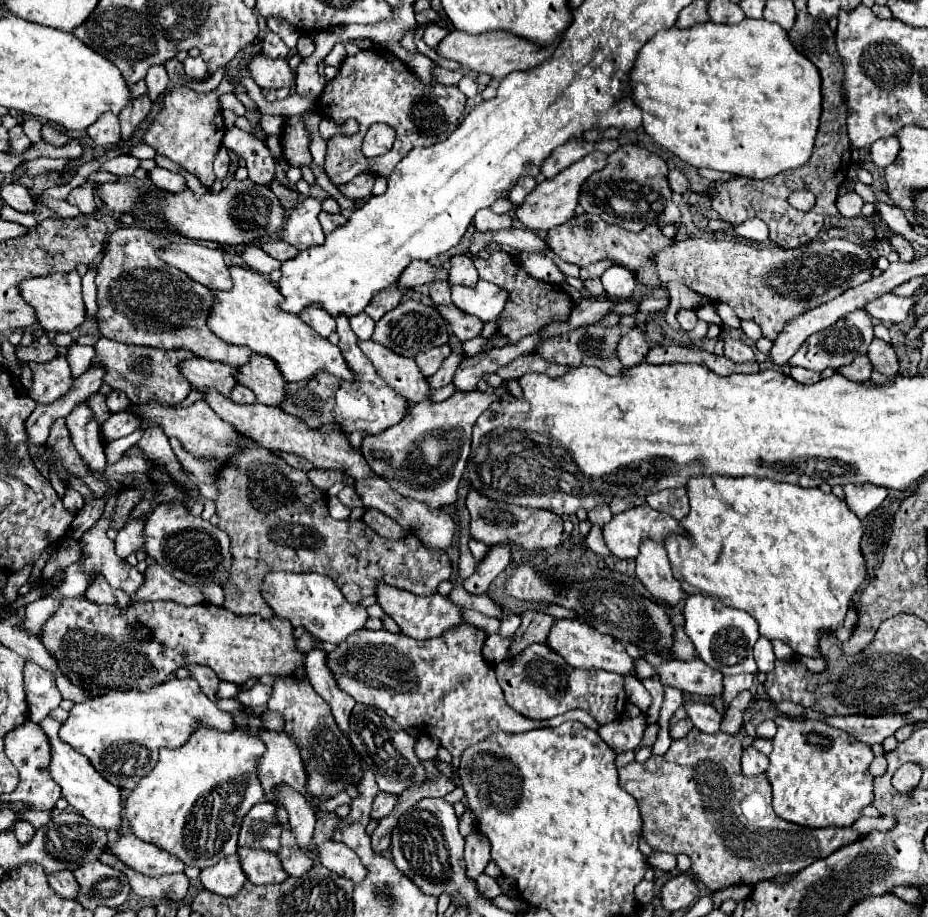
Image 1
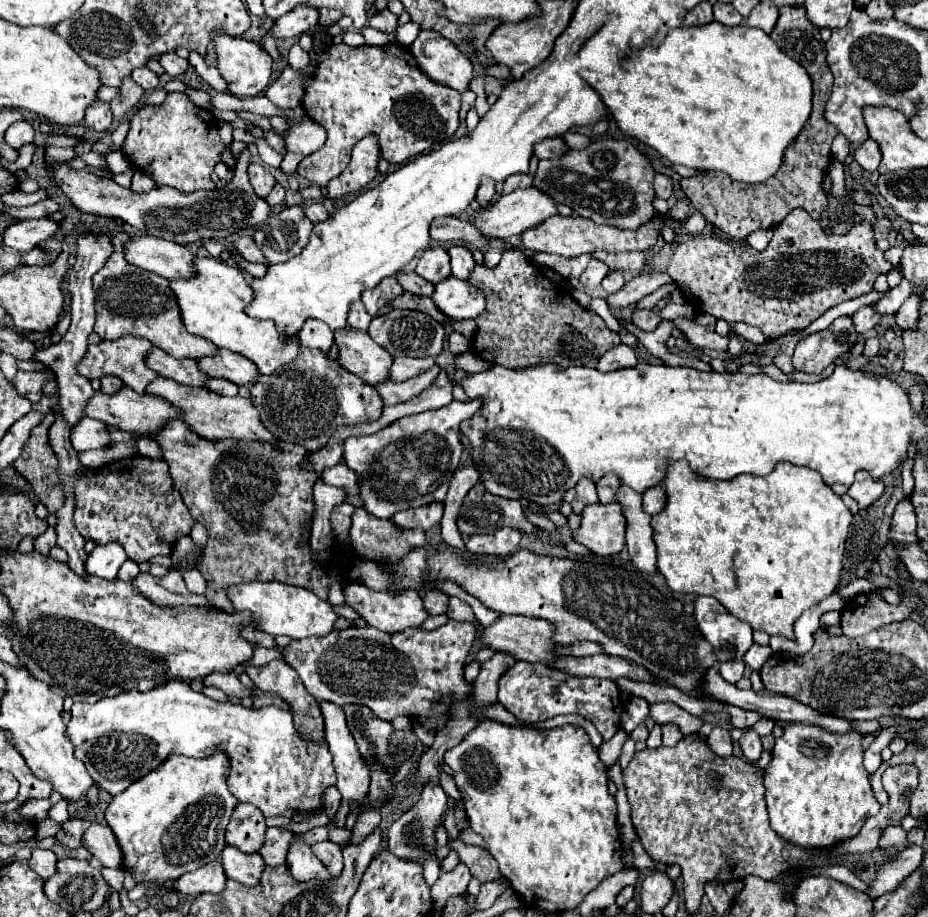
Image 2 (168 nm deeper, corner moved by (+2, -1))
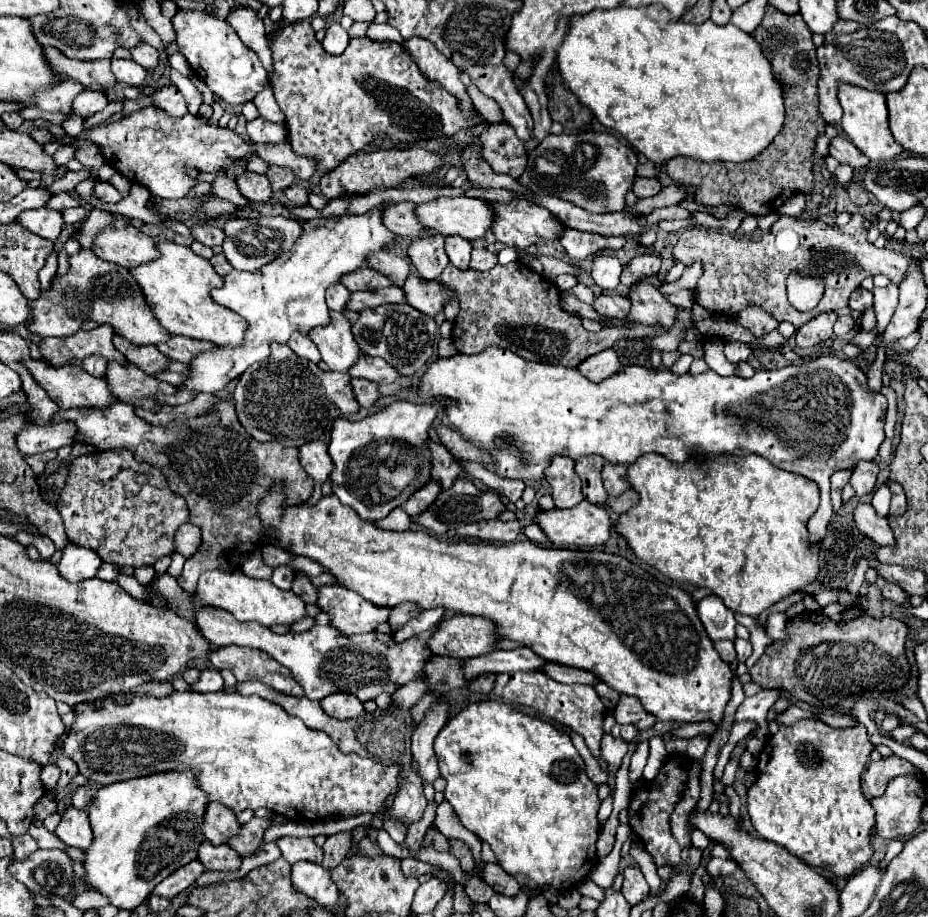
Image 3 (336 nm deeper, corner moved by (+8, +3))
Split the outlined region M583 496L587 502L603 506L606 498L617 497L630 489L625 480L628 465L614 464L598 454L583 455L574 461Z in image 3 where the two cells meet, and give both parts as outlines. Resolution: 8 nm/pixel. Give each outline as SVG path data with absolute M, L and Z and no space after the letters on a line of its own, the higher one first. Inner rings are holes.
M598 454L583 455L574 461L574 470L579 476L583 496L587 502L603 506L608 494L601 479L604 458Z
M604 460L600 475L608 497L617 497L630 489L630 484L625 480L628 465L614 464Z

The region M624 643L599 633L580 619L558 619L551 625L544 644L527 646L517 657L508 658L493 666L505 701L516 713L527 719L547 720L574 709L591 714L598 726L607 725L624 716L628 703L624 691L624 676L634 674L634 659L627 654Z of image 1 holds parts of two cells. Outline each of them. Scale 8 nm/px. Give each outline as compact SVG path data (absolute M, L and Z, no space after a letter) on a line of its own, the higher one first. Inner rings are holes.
M558 619L551 625L544 641L548 649L552 649L567 665L578 669L602 669L618 675L632 676L634 674L634 659L627 654L624 643L614 637L599 633L595 628L580 619Z
M544 644L527 646L517 657L494 665L493 670L509 707L527 719L547 720L579 709L587 711L595 718L598 726L603 726L622 718L628 703L624 675L602 669L570 667L563 657Z

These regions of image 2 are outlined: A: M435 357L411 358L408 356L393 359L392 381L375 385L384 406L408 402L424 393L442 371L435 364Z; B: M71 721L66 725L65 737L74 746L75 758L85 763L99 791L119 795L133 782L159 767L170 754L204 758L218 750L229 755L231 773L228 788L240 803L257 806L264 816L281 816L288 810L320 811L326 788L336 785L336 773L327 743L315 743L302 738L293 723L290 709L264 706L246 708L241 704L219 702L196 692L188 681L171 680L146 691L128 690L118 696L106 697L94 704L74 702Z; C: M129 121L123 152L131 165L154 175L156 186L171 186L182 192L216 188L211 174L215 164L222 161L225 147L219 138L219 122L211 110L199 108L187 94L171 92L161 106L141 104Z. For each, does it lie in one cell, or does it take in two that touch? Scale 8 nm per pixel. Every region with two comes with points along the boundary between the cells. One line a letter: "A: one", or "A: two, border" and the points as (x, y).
A: two, border (436, 365), (416, 376), (402, 381), (392, 381)
B: one
C: one

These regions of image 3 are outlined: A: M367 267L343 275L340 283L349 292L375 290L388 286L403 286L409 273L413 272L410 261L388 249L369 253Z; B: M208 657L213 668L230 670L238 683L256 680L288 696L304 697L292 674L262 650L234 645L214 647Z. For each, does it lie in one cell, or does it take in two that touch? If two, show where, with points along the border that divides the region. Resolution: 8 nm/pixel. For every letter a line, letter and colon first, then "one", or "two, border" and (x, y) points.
A: two, border (367, 267), (371, 267), (386, 275), (392, 284)
B: one

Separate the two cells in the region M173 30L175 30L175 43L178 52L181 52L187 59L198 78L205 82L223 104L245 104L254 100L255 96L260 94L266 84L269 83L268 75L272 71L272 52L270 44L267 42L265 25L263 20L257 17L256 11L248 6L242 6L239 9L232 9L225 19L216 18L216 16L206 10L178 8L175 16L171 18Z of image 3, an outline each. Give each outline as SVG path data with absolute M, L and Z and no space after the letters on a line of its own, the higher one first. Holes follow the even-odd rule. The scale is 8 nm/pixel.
M248 6L232 9L225 18L225 22L235 30L243 45L257 54L259 61L270 74L273 66L272 52L267 42L265 25L263 20L257 17L256 11Z
M178 8L175 12L175 16L171 18L171 24L173 30L175 30L175 43L178 52L181 52L183 56L187 59L195 72L197 72L198 78L201 78L205 82L216 96L216 99L221 100L223 104L245 104L246 102L251 102L254 100L255 96L260 94L268 81L268 73L265 67L259 61L257 54L253 52L250 48L243 45L240 41L239 36L235 30L232 30L231 26L225 22L225 19L216 18L216 16L206 10L196 10L196 9L185 9Z

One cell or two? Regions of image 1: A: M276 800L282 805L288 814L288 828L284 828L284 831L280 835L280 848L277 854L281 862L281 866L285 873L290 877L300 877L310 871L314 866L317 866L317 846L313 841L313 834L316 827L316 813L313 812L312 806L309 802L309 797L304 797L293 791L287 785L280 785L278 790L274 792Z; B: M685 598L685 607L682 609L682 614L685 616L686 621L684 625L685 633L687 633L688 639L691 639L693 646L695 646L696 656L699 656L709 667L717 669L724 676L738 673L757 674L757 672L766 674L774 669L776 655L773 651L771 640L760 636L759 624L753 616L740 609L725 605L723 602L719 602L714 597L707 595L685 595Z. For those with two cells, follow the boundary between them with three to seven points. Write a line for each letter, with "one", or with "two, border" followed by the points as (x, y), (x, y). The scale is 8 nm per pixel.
A: two, border (290, 828), (289, 830), (294, 836), (296, 844), (314, 858)
B: two, border (759, 635), (751, 649), (758, 671)

